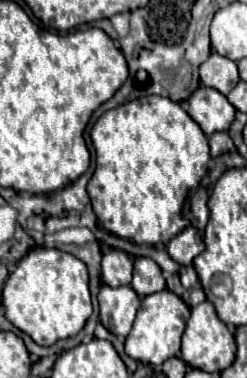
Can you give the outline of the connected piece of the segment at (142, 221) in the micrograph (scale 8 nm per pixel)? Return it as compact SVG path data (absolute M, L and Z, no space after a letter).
M143 96L143 98L137 98L133 102L127 102L127 104L121 104L109 112L105 112L97 122L95 126L91 128L91 142L95 146L95 172L87 184L87 192L89 192L89 198L91 198L91 204L93 204L93 212L99 220L99 226L105 228L107 232L119 236L119 238L125 238L125 240L131 240L135 244L167 244L175 234L179 234L183 228L189 226L189 201L192 195L191 190L197 190L200 186L200 182L207 174L207 168L209 168L209 144L207 144L207 136L203 134L203 130L199 128L199 124L193 122L193 118L181 108L180 103L171 102L169 98L163 98L163 96Z

